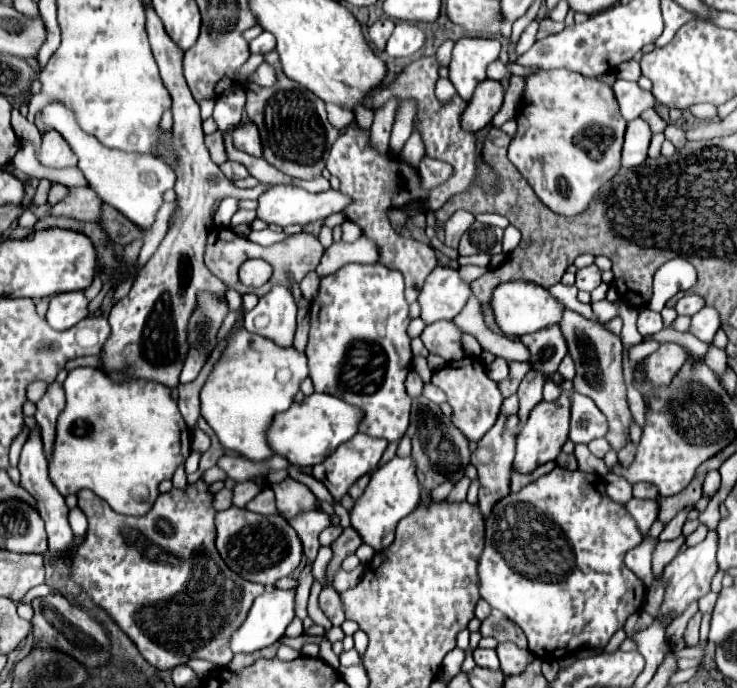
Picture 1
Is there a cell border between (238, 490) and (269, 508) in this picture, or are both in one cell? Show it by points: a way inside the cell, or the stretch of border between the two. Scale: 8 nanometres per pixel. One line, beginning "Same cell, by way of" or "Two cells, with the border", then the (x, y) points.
Two cells, with the border (246, 508), (246, 506), (249, 504), (249, 501), (252, 501), (257, 495), (259, 495), (259, 493), (262, 491), (263, 486)

